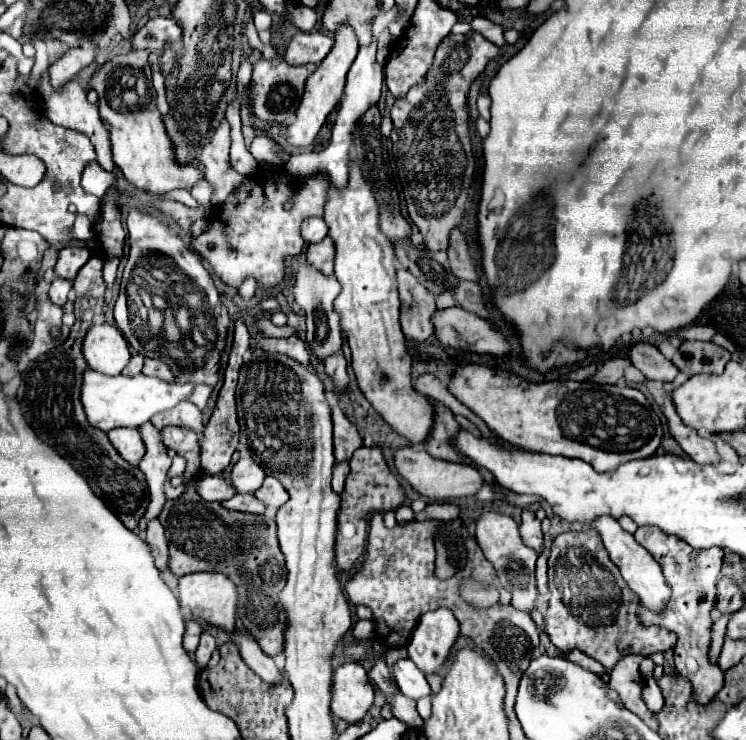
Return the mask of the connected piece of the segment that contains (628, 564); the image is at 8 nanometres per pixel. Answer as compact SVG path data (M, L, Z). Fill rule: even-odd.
M601 516L597 522L595 522L595 528L597 532L601 534L603 538L603 544L613 560L613 564L617 564L617 568L621 570L621 576L625 578L625 582L629 584L629 588L639 596L639 600L651 610L651 612L657 612L661 614L665 610L665 604L669 602L669 596L671 596L671 588L661 572L661 566L655 562L655 558L641 546L637 544L637 540L633 538L633 534L625 532L617 520L611 520L611 516Z

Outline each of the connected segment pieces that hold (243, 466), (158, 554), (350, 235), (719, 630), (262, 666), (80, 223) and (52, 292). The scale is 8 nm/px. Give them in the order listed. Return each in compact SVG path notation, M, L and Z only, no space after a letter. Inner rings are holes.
M241 458L231 470L231 484L239 494L253 494L257 488L261 488L263 480L265 472L259 464L253 462L253 458Z
M157 518L149 520L147 524L147 546L149 546L149 552L155 560L155 566L161 570L161 572L169 572L167 568L167 560L169 560L169 554L167 554L167 538L165 538L165 532L163 532L163 526Z
M351 166L349 184L345 188L329 188L323 220L335 242L335 278L341 284L341 294L335 298L333 308L349 340L357 386L375 412L399 436L407 438L411 446L425 444L435 422L435 406L413 388L413 360L399 326L395 252L393 244L379 230L379 208L359 166Z
M719 616L715 620L715 624L711 626L711 646L709 646L709 660L715 664L719 658L719 652L723 648L723 640L725 640L725 626L729 622L729 616Z
M231 634L231 640L237 644L245 664L267 684L279 684L283 680L283 672L275 666L273 658L269 658L267 654L261 652L259 644L253 638L247 636L239 636L239 634Z
M77 214L75 226L73 226L73 236L75 236L77 240L91 240L91 238L93 238L91 220L89 220L85 214Z
M55 278L51 282L51 288L49 288L49 300L57 306L63 306L67 302L67 294L71 290L71 282L69 280L61 280L61 278Z

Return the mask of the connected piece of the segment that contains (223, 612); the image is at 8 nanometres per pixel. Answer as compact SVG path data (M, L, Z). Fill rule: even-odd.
M195 572L179 578L179 602L195 618L231 634L235 632L235 610L237 610L237 590L235 584L221 572Z

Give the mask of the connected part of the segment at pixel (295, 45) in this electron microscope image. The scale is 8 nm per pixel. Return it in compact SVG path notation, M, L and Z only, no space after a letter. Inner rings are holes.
M313 30L313 32L297 32L291 42L285 46L285 62L291 66L301 66L301 64L319 64L329 50L333 48L333 38L331 34Z

